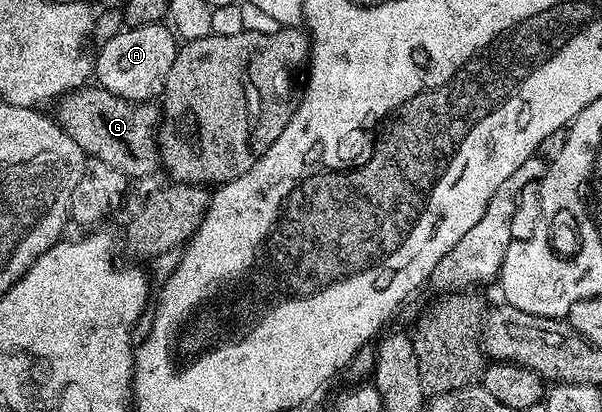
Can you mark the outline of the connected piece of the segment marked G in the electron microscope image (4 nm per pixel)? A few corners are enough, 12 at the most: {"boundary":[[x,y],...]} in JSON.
{"boundary":[[95,83],[55,102],[88,157],[125,178],[160,165],[162,109]]}

